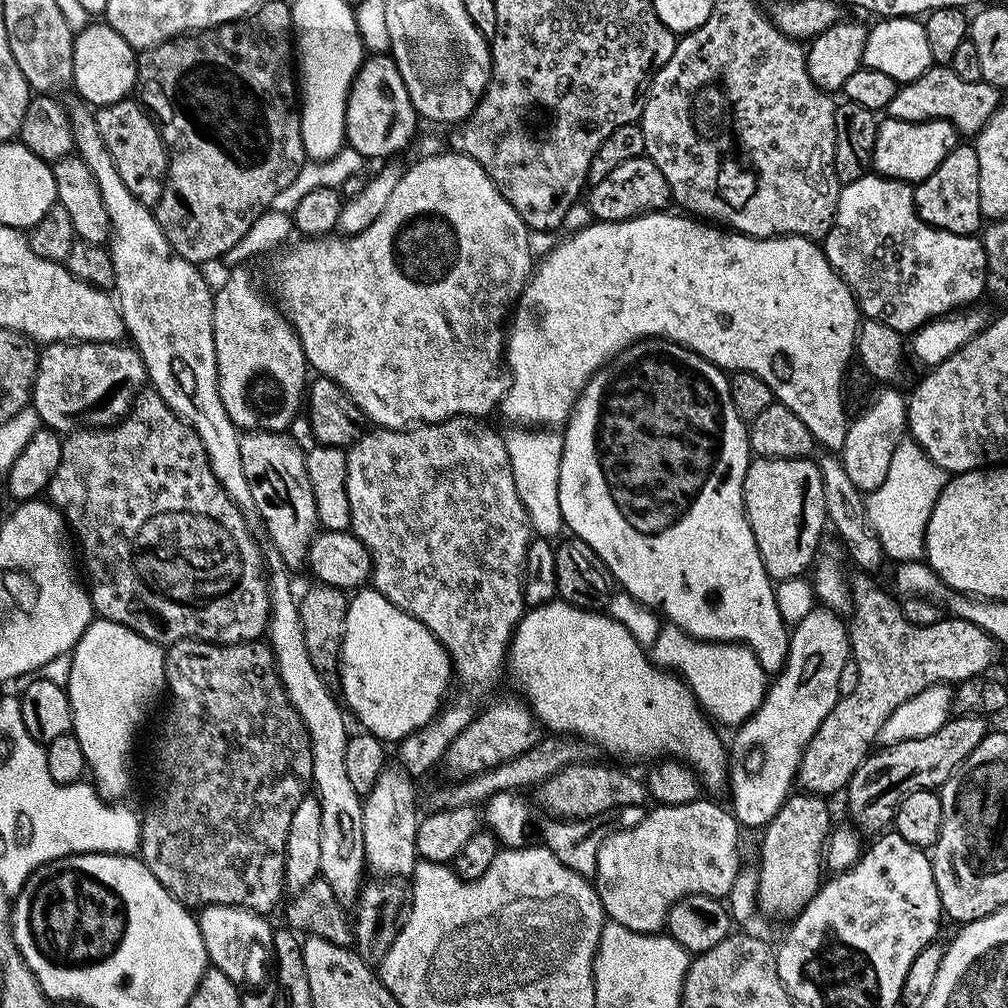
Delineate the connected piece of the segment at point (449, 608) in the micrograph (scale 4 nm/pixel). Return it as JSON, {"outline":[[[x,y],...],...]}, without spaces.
{"outline":[[[455,416],[449,420],[443,420],[437,424],[423,423],[419,426],[407,428],[381,428],[376,432],[369,431],[347,449],[348,461],[346,462],[346,494],[350,498],[350,518],[352,535],[368,547],[372,556],[371,587],[375,588],[394,606],[398,606],[404,612],[409,612],[426,630],[430,630],[438,638],[454,663],[454,672],[461,676],[468,684],[476,688],[488,688],[500,676],[500,671],[505,671],[508,659],[508,645],[512,642],[512,633],[516,631],[521,616],[526,611],[524,602],[524,580],[522,569],[524,559],[528,556],[528,545],[534,536],[532,523],[528,521],[528,511],[520,500],[518,486],[514,486],[514,474],[510,466],[510,454],[505,437],[499,436],[490,425],[484,424],[483,419],[475,416]]]}

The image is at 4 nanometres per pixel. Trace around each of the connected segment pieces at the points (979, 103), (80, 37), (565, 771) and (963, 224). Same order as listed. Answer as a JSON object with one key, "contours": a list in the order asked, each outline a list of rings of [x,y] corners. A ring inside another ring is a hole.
{"contours":[[[[933,66],[913,76],[916,77],[909,84],[901,83],[897,87],[896,96],[886,109],[889,117],[915,124],[926,120],[948,120],[955,126],[957,133],[975,134],[1002,103],[1001,93],[997,89],[983,82],[962,82],[962,78],[958,78],[958,74],[954,74],[948,66]]],[[[89,23],[88,27],[81,28],[75,33],[72,45],[74,46],[74,66],[72,67],[71,83],[76,84],[80,91],[79,99],[88,106],[113,104],[125,99],[136,86],[136,58],[137,53],[130,45],[119,36],[107,23]]],[[[573,762],[558,770],[558,774],[554,774],[535,789],[534,795],[548,811],[545,813],[566,820],[590,820],[593,816],[615,812],[617,808],[641,806],[649,799],[648,790],[639,775],[631,776],[620,768],[607,768],[604,764],[580,763]]],[[[957,143],[950,154],[942,158],[938,170],[915,185],[912,203],[916,205],[917,215],[930,227],[941,228],[959,236],[976,236],[982,228],[982,217],[978,194],[978,154],[975,147],[971,143]]]]}

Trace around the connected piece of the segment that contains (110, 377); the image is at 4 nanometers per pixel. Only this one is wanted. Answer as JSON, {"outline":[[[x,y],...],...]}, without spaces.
{"outline":[[[48,342],[39,349],[36,377],[32,383],[31,407],[40,415],[45,428],[67,434],[89,426],[111,426],[128,415],[132,401],[146,384],[144,359],[135,347],[124,342]]]}

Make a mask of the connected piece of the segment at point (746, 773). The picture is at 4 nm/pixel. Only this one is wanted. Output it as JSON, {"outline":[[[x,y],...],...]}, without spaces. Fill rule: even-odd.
{"outline":[[[813,607],[805,617],[795,621],[788,637],[788,657],[783,670],[773,684],[771,681],[767,685],[764,701],[754,715],[735,729],[732,744],[730,740],[730,811],[745,829],[763,829],[793,791],[804,747],[814,738],[822,718],[840,700],[838,677],[849,652],[845,621],[843,624],[832,620],[826,609]]]}

